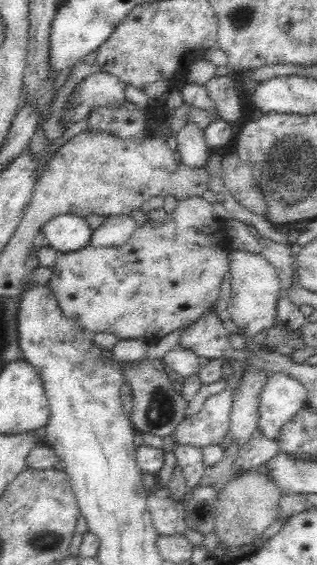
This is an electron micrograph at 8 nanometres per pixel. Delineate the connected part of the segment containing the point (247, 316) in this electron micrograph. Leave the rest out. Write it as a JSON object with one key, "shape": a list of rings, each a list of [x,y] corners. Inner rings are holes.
{"shape":[[[231,250],[228,253],[230,274],[230,303],[226,314],[248,336],[256,336],[263,329],[274,326],[276,301],[280,297],[280,280],[276,268],[264,258],[262,251]]]}

